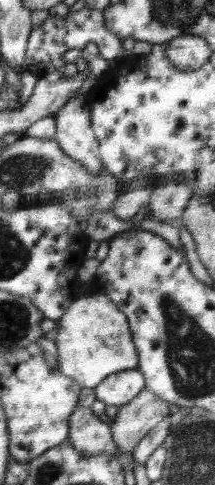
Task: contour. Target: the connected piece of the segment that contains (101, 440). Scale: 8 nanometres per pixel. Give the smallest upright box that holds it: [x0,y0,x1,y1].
[68,405,116,455]

